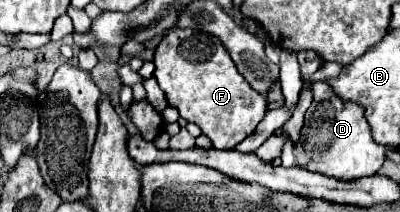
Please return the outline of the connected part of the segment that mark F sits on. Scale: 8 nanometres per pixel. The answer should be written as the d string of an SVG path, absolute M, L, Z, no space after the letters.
M171 29L155 49L155 79L165 91L171 107L177 107L185 121L201 127L215 149L233 149L249 137L263 115L267 113L267 99L251 89L241 77L229 51L215 35L199 29Z

